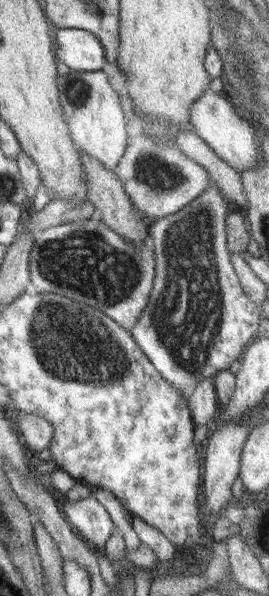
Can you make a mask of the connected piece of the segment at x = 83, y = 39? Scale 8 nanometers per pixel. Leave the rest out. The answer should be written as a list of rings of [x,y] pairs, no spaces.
[[[58,28],[57,56],[78,71],[100,71],[108,61],[100,38],[82,29]]]

